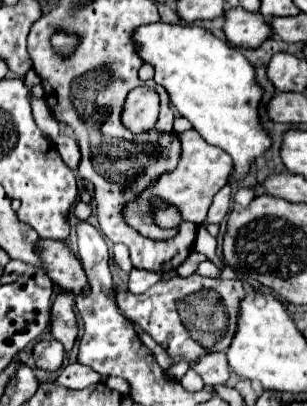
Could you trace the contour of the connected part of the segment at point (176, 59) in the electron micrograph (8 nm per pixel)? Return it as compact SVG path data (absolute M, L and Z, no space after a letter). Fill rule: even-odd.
M158 21L138 27L132 33L132 39L140 59L154 67L154 81L166 89L170 105L176 107L180 117L186 117L192 123L206 143L222 147L234 159L236 175L244 177L244 173L250 169L250 163L256 157L262 157L270 147L270 137L258 123L258 101L262 97L262 89L254 79L254 67L248 63L248 59L198 25L168 25Z

